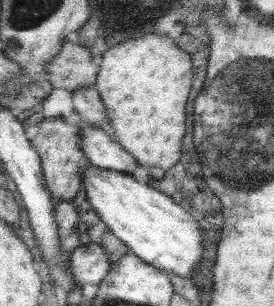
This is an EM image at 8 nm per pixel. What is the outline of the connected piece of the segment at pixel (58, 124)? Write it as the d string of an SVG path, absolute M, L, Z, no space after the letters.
M52 118L41 120L38 133L30 140L36 153L39 155L40 169L44 185L49 191L51 202L56 205L59 201L71 201L76 192L82 187L81 171L89 165L87 159L81 154L79 146L80 124L65 124L66 120Z

